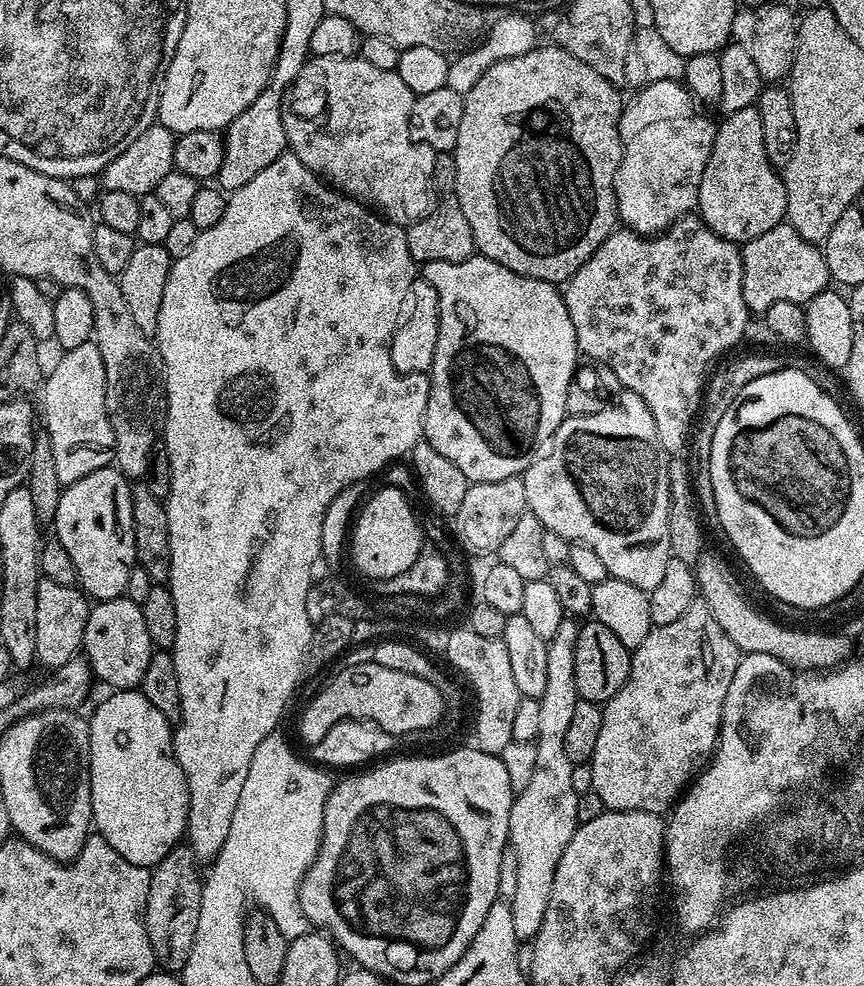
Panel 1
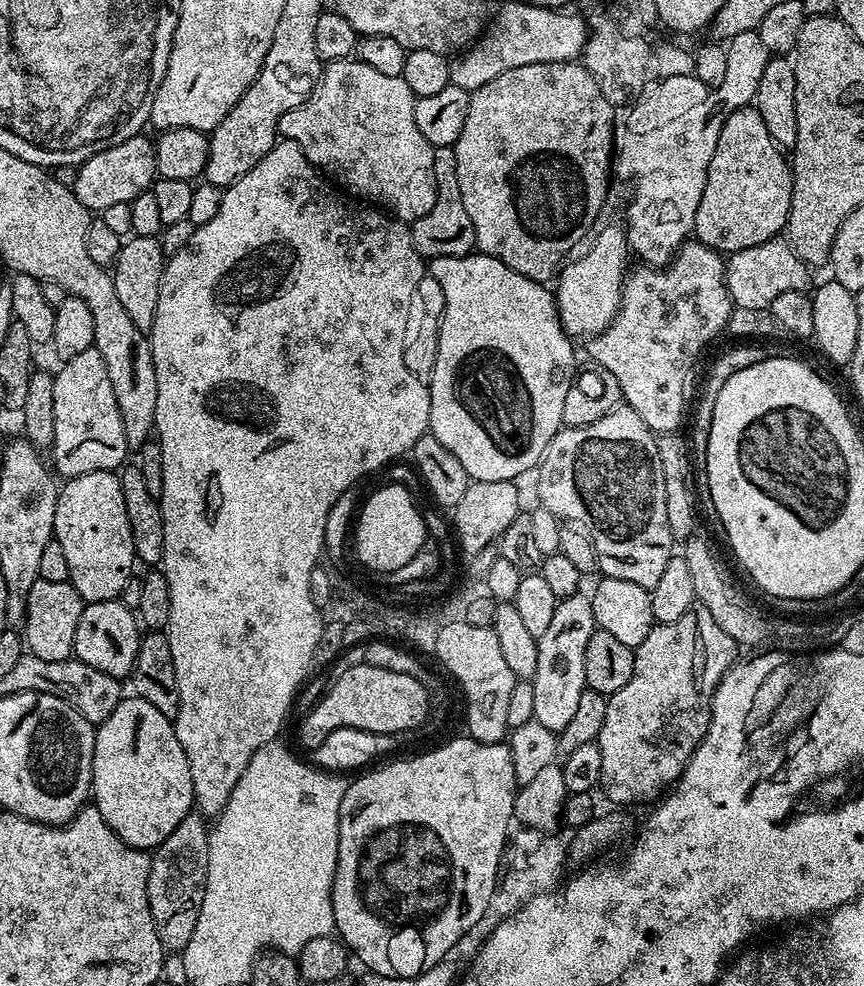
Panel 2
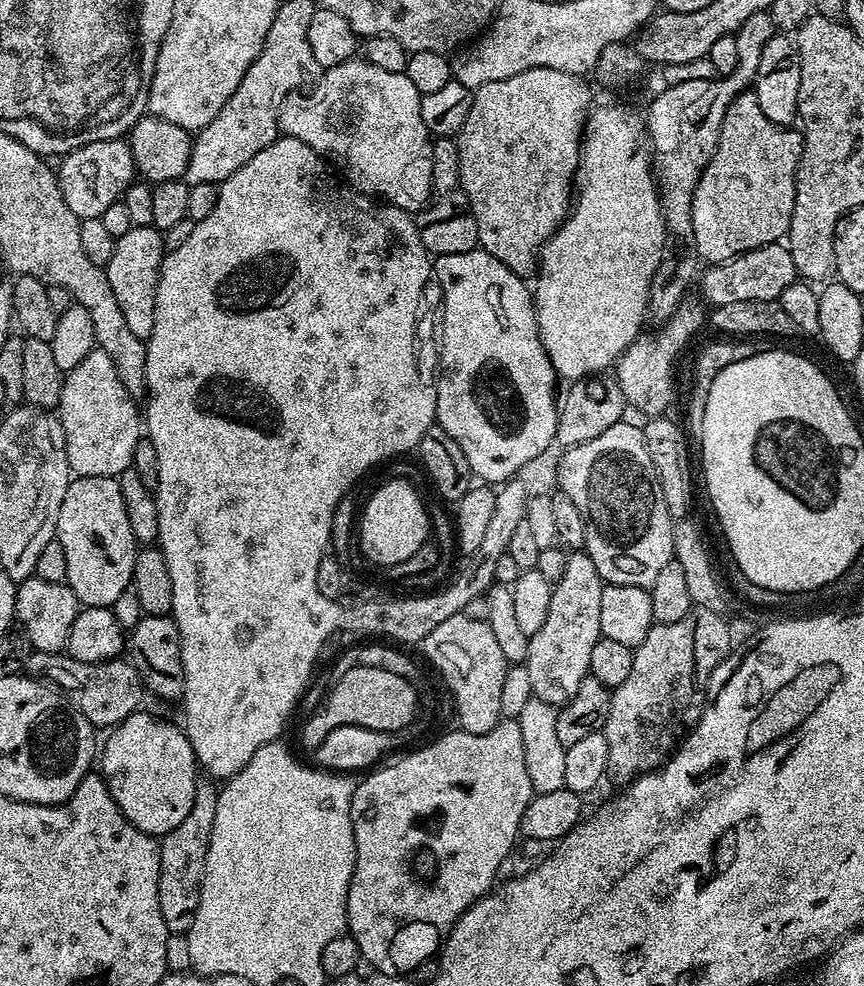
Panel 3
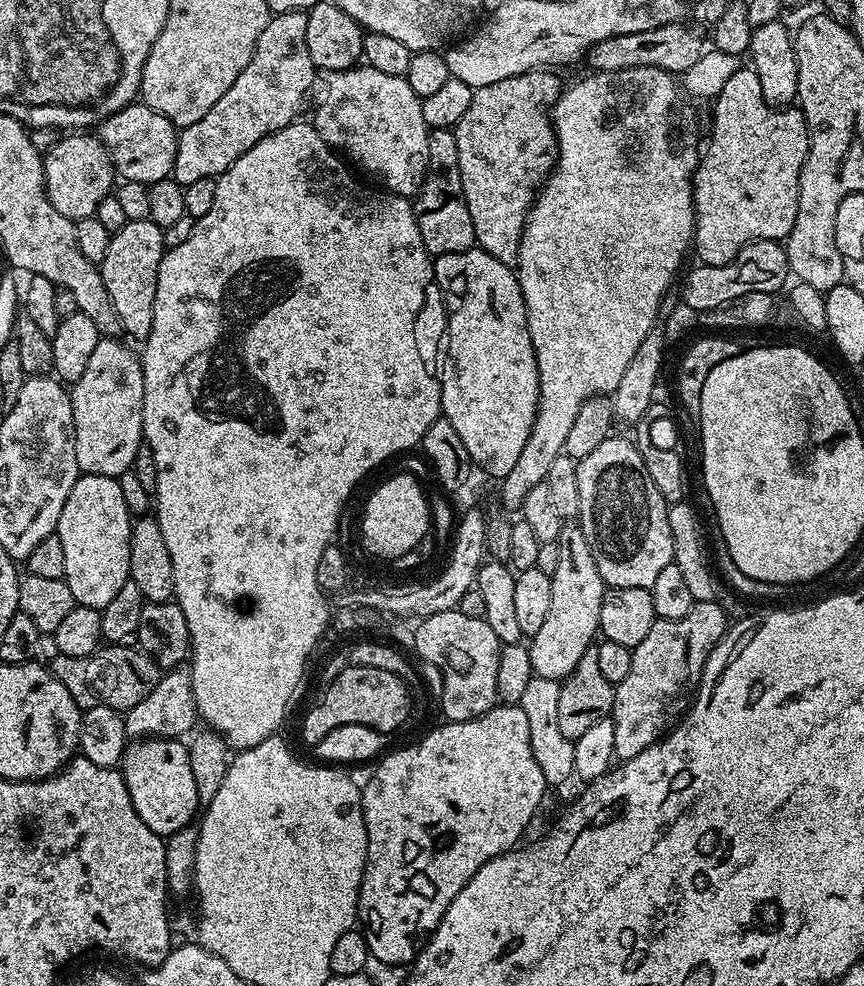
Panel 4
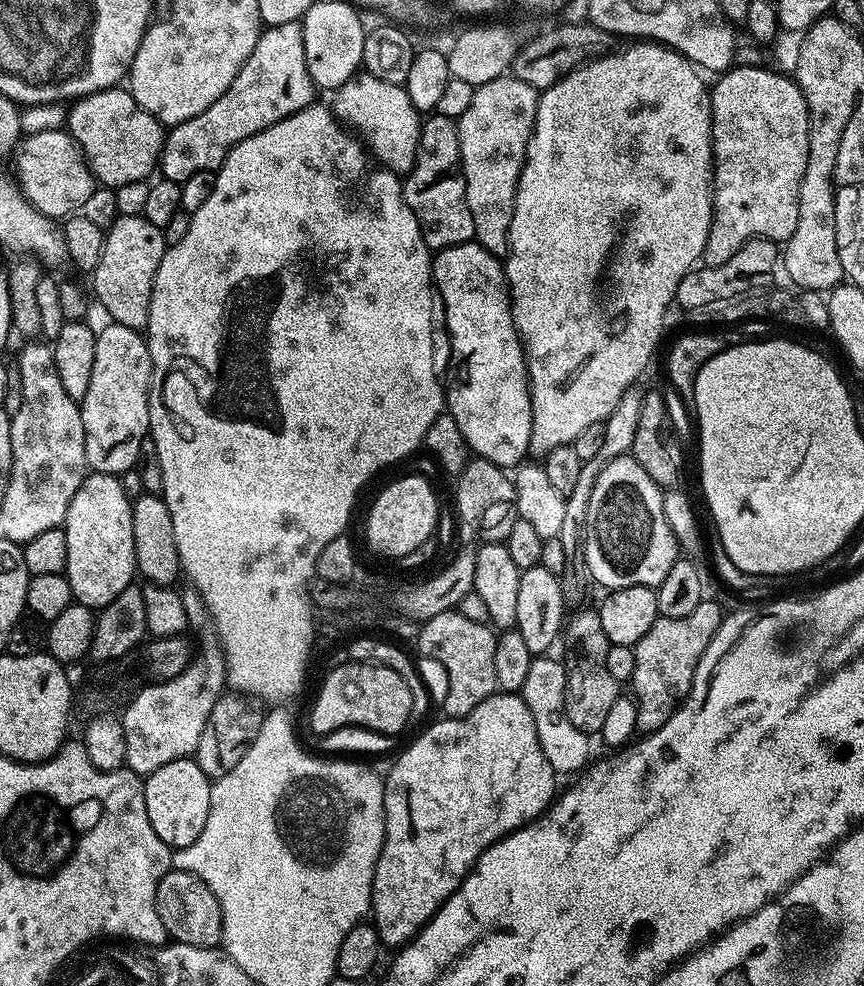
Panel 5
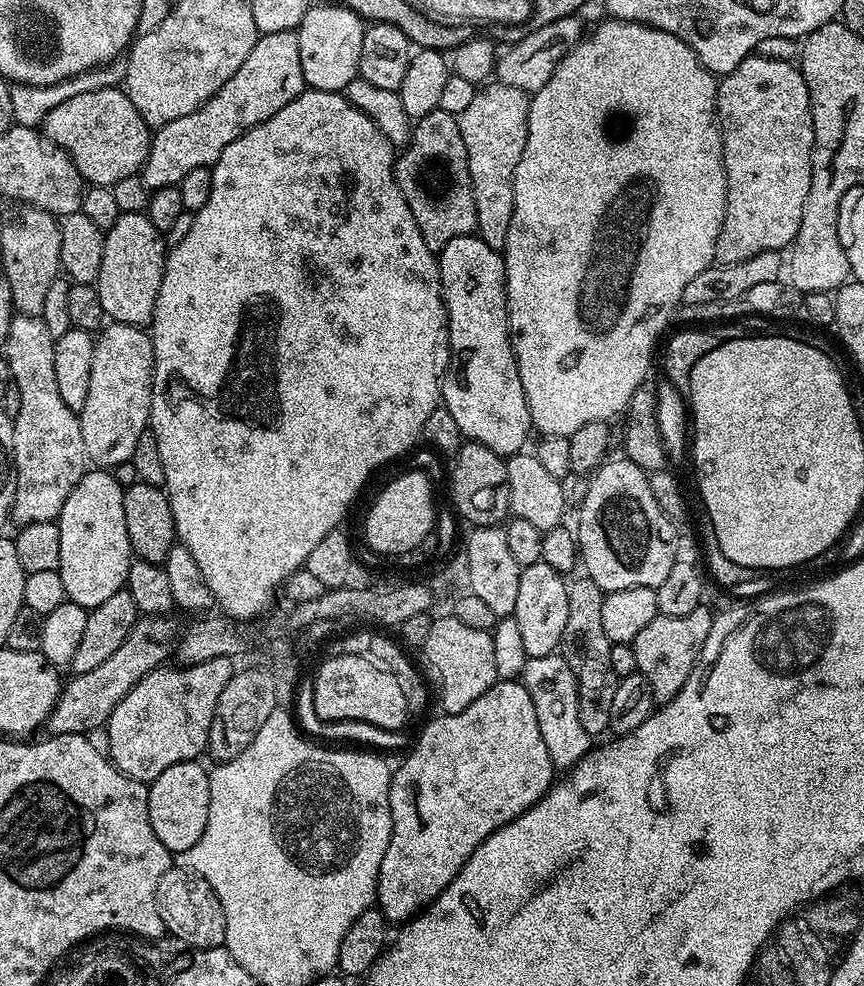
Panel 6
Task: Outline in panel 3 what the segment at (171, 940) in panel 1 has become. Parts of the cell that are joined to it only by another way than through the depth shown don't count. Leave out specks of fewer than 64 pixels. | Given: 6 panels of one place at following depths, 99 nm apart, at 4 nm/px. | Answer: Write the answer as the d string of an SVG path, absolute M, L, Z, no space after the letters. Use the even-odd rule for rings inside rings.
M201 779L194 790L194 806L190 806L190 814L186 814L186 818L182 818L182 822L178 822L178 826L174 826L174 830L170 830L159 841L158 906L162 910L162 918L166 922L169 933L186 934L194 922L194 914L200 901L206 854L210 846L208 836L214 830L217 795L217 785L211 779Z

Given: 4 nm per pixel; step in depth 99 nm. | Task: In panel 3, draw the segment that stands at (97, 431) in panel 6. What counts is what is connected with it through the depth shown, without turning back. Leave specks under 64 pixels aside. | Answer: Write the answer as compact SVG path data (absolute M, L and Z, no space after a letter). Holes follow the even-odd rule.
M98 346L92 349L74 370L64 377L62 394L58 405L58 415L64 427L66 438L66 458L76 476L114 476L120 477L126 469L131 468L134 450L142 438L142 412L136 409L137 401L122 384L118 370L114 370L114 362L110 362L110 354L106 354Z

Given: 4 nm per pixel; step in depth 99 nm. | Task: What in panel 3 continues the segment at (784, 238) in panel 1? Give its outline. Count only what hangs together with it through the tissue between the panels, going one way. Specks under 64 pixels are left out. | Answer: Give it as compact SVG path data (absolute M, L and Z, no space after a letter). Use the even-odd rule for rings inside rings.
M777 242L758 246L721 264L707 265L699 273L698 288L700 284L701 294L712 306L728 302L770 302L779 301L782 290L786 290L786 286L790 286L797 278L794 258L783 243Z

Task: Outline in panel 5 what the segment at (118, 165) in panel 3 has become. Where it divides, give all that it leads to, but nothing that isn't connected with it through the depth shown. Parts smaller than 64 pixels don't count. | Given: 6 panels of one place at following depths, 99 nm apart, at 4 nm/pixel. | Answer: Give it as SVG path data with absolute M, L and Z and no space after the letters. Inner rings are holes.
M48 130L45 133L25 135L15 149L14 176L28 199L42 214L53 218L67 218L79 213L80 208L98 187L98 181L88 169L84 151L66 130Z

